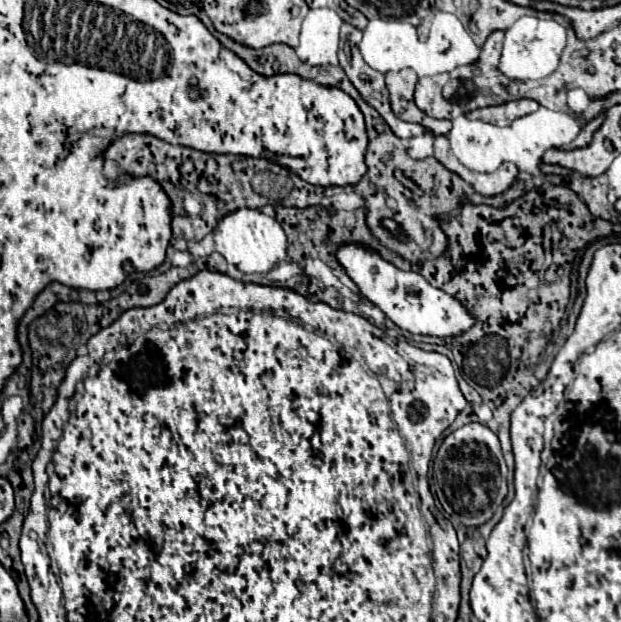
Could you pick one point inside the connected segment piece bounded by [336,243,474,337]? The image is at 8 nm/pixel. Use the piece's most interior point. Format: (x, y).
(406, 298)

